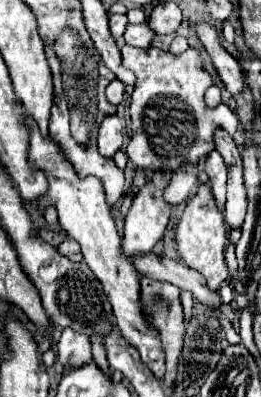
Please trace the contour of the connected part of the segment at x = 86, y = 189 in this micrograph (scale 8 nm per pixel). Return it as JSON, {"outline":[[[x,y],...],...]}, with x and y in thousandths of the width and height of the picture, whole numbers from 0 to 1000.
{"outline":[[[103,297],[103,312],[111,312],[111,332],[119,332],[111,403],[126,403],[126,413],[142,423],[157,423],[188,453],[188,479],[149,509],[157,534],[188,514],[218,519],[226,564],[264,589],[264,599],[295,605],[295,615],[310,620],[310,635],[318,635],[318,660],[356,680],[356,690],[395,715],[395,730],[433,771],[433,791],[448,801],[448,821],[456,821],[464,841],[479,846],[479,856],[494,866],[510,866],[533,882],[540,907],[617,957],[632,942],[632,887],[625,887],[617,856],[602,846],[602,831],[586,831],[586,821],[571,821],[571,811],[556,811],[556,791],[540,791],[533,685],[517,680],[510,660],[494,660],[494,650],[464,650],[464,594],[448,589],[448,569],[425,544],[425,524],[402,509],[402,484],[395,484],[387,458],[356,443],[310,453],[295,443],[287,423],[264,413],[264,403],[218,373],[218,363],[195,348],[165,348],[142,327],[142,312],[119,297]]]}

